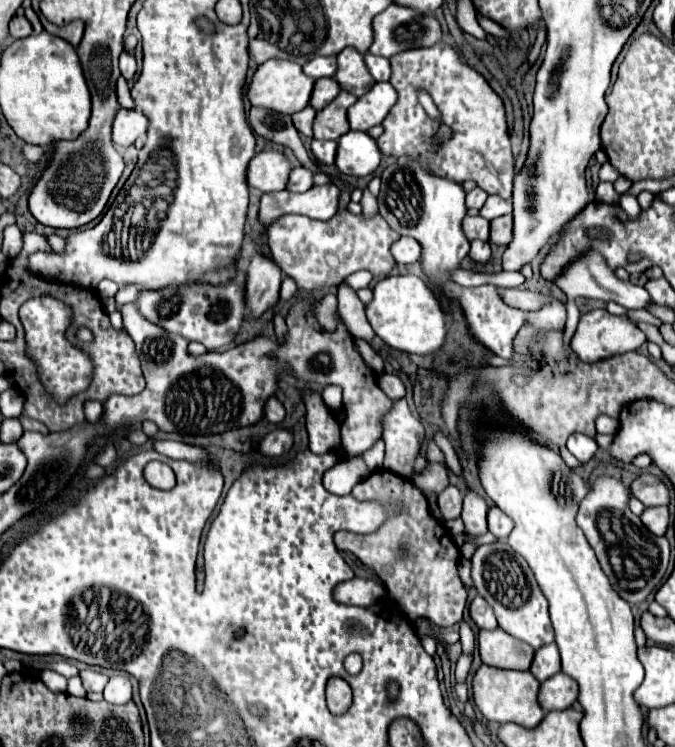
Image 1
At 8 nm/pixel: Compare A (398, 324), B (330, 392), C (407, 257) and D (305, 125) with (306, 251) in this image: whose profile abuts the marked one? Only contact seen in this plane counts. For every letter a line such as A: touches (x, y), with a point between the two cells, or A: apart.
A: touches (383, 276)
B: apart
C: touches (391, 252)
D: apart

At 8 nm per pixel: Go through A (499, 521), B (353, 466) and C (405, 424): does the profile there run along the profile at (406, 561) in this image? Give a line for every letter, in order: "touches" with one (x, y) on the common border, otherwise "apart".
A: apart
B: touches (360, 481)
C: touches (396, 473)

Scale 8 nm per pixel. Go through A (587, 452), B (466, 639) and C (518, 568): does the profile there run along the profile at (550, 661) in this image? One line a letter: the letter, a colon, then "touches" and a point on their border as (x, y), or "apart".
A: apart
B: apart
C: touches (544, 645)

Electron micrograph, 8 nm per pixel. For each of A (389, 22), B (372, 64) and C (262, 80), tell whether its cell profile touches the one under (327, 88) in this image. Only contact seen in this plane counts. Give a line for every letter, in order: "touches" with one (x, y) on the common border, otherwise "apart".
A: apart
B: apart
C: touches (311, 92)

